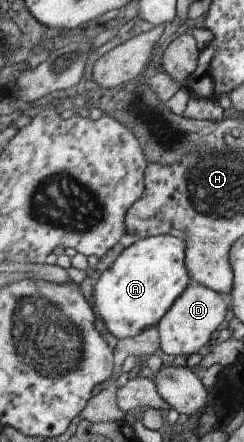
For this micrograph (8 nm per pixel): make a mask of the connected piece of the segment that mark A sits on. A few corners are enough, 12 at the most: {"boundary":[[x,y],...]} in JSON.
{"boundary":[[147,237],[94,289],[99,318],[138,337],[194,284],[187,241]]}

